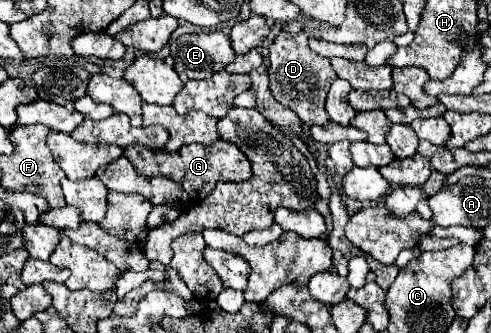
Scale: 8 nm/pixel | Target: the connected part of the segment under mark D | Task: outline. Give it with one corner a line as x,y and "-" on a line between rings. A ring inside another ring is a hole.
280,32
278,38
270,46
270,90
272,96
286,108
298,114
300,122
306,126
312,124
326,124
328,114
324,108
324,100
328,88
332,86
336,74
330,66
328,58
318,56
308,48
308,36
304,34
284,34

